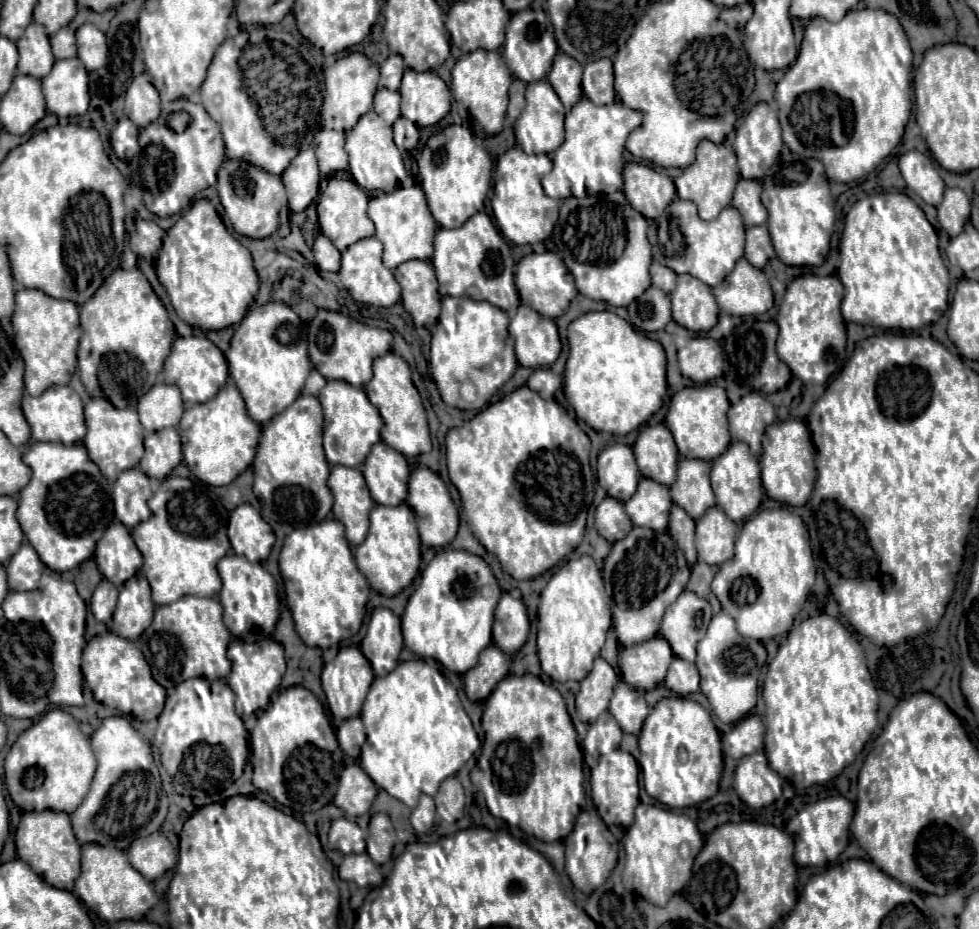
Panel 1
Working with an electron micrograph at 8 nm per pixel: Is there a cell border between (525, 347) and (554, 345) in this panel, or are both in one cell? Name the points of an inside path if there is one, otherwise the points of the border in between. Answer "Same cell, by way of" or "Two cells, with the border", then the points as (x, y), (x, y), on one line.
Same cell, by way of (544, 353)

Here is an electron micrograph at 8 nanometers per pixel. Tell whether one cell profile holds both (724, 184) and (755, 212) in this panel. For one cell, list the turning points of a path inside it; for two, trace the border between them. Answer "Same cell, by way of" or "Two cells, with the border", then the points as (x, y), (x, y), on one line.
Two cells, with the border (731, 206), (736, 185), (738, 184), (738, 181), (741, 178)

